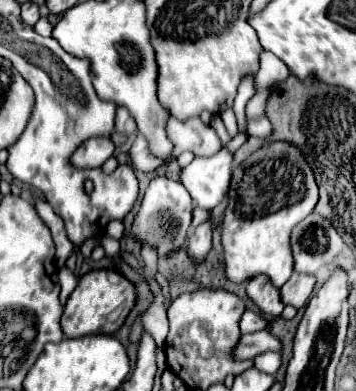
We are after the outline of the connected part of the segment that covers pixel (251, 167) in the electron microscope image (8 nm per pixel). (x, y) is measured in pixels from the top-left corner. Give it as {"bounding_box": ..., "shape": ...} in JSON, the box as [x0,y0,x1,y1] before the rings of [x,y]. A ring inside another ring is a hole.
{"bounding_box":[223,139,319,285],"shape":[[[273,139],[263,143],[249,159],[233,169],[233,189],[223,217],[225,271],[235,283],[245,283],[259,273],[271,277],[273,285],[283,285],[293,273],[291,231],[315,211],[319,187],[305,153],[289,143]]]}

